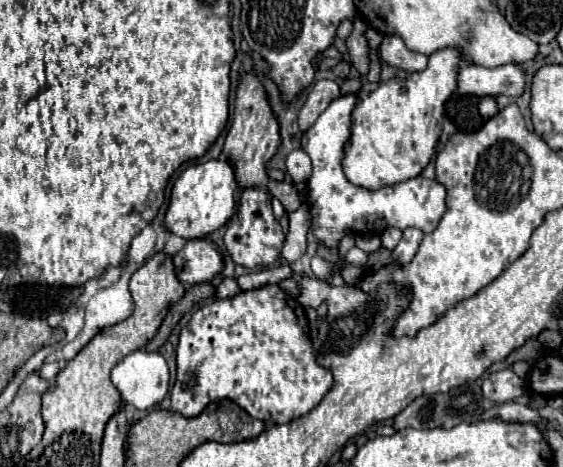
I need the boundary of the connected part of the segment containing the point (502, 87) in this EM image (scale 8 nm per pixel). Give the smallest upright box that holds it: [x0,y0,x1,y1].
[458,64,524,96]

